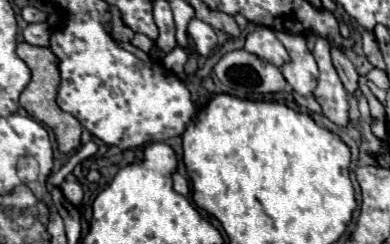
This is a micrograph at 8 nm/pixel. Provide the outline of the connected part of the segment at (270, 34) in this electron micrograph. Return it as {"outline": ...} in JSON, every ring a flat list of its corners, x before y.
{"outline":[[258,27,252,33,248,33,244,49,248,53,254,53,254,55,274,63,276,67,280,67,282,63,288,61,288,51,276,39,276,35,274,35,274,31,270,27]]}

